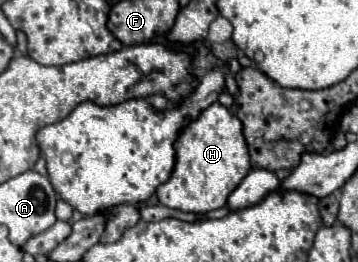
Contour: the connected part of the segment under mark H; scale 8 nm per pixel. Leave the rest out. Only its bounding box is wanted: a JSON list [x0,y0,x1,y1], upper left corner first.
[156,103,250,213]

